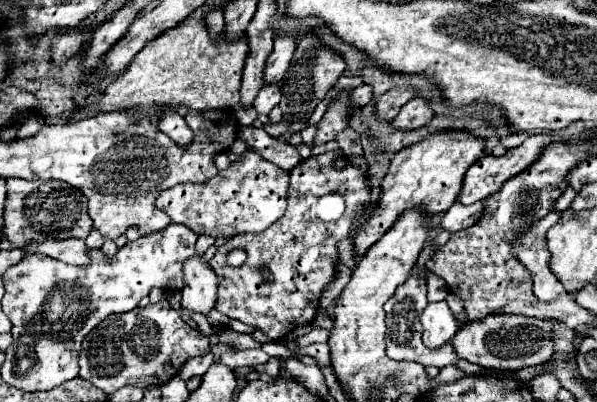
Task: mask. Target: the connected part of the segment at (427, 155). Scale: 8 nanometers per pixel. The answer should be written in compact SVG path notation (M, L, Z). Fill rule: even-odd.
M440 130L440 132L432 132L428 134L424 140L416 142L416 144L410 144L402 150L398 150L392 158L392 164L388 168L388 174L384 176L382 180L382 196L380 196L380 206L376 208L376 212L370 216L368 222L364 222L360 228L358 228L358 236L354 240L354 248L358 252L358 256L364 256L366 250L378 242L382 238L382 234L396 222L396 218L408 210L408 208L414 208L414 206L422 206L428 214L438 214L438 212L444 212L448 210L460 196L460 190L462 190L462 182L464 182L464 174L466 170L484 154L484 148L486 148L486 138L478 138L474 136L472 132L468 130Z

